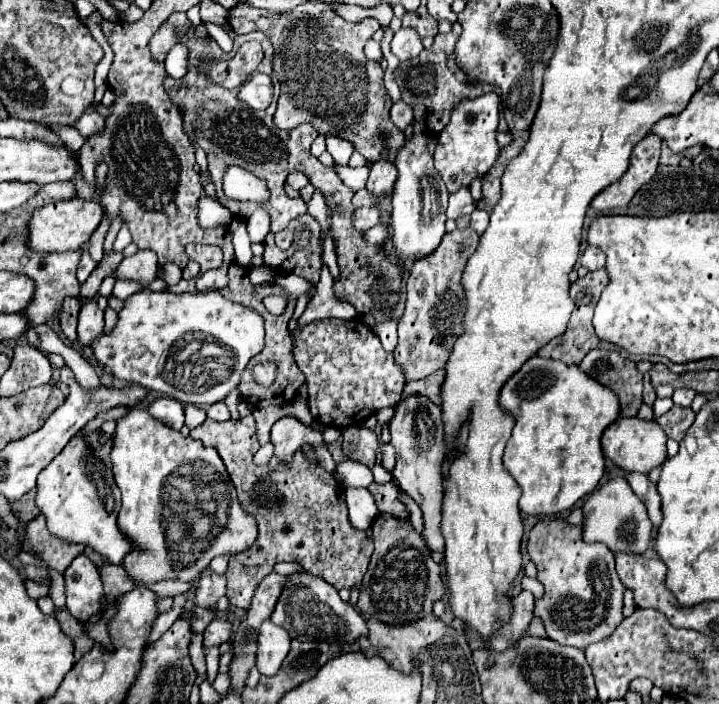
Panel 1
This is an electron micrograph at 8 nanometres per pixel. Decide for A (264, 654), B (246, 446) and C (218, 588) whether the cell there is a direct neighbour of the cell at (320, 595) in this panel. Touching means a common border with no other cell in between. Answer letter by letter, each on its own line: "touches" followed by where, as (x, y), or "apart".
A: touches (276, 624)
B: touches (321, 578)
C: apart

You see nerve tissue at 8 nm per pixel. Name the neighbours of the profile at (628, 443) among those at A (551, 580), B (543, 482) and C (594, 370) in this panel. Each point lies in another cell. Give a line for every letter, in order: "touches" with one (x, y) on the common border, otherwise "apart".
A: apart
B: touches (601, 437)
C: touches (627, 416)

